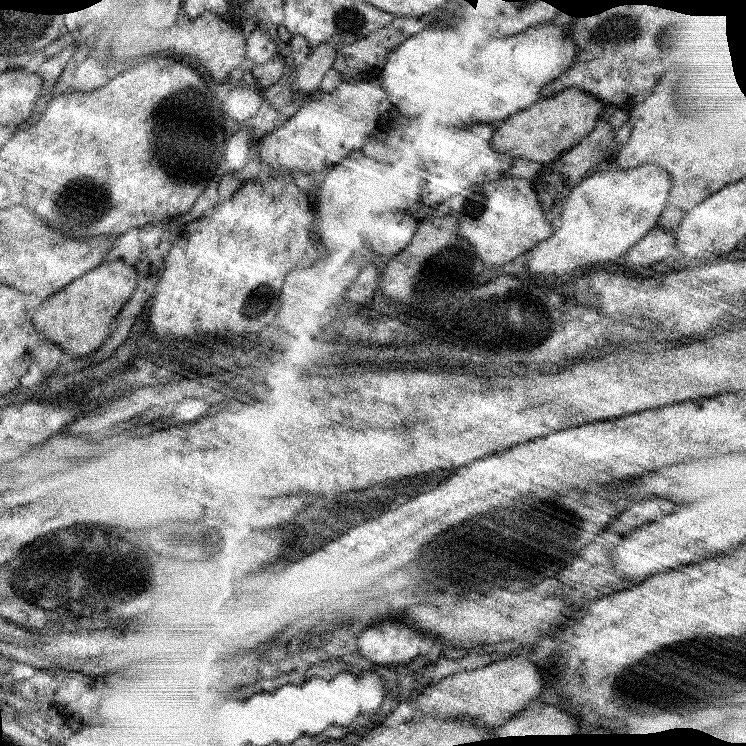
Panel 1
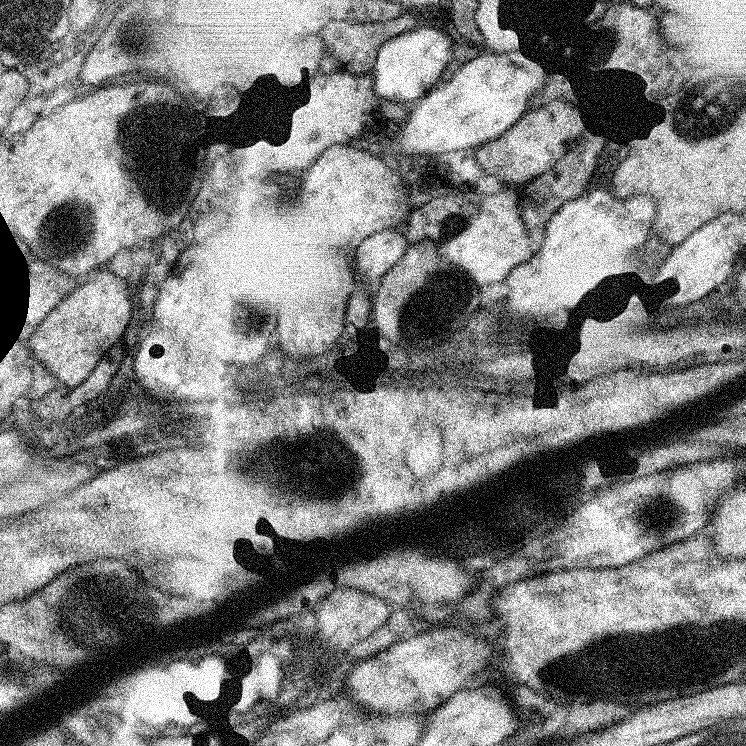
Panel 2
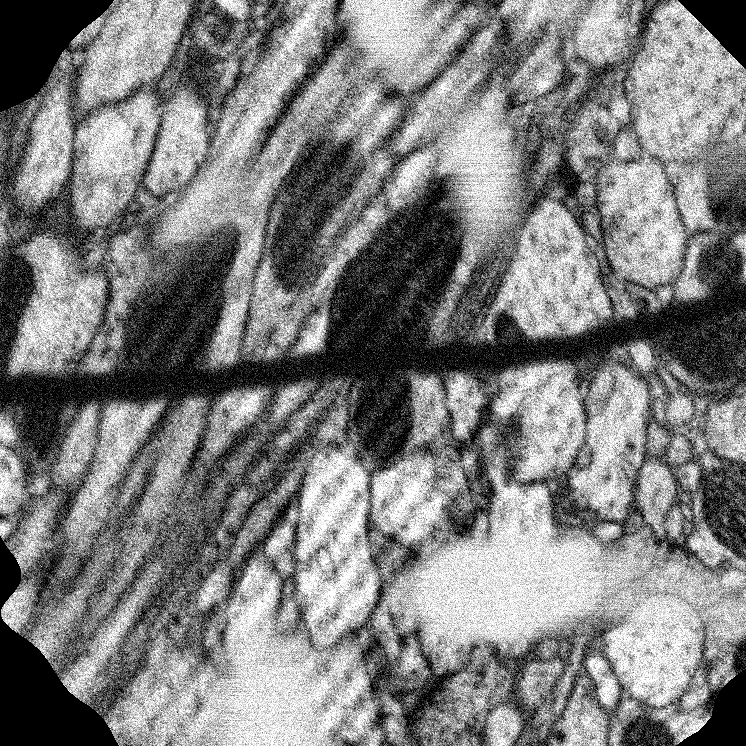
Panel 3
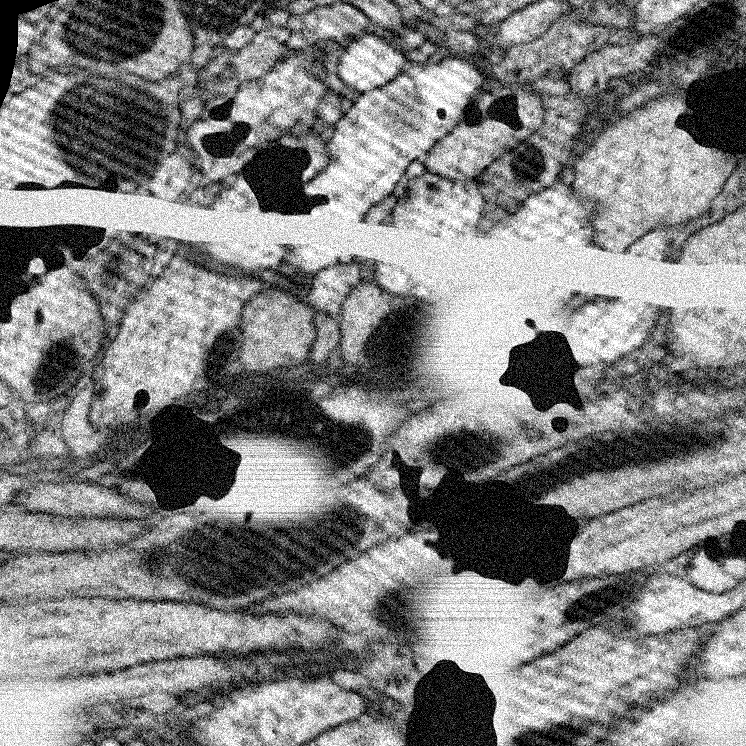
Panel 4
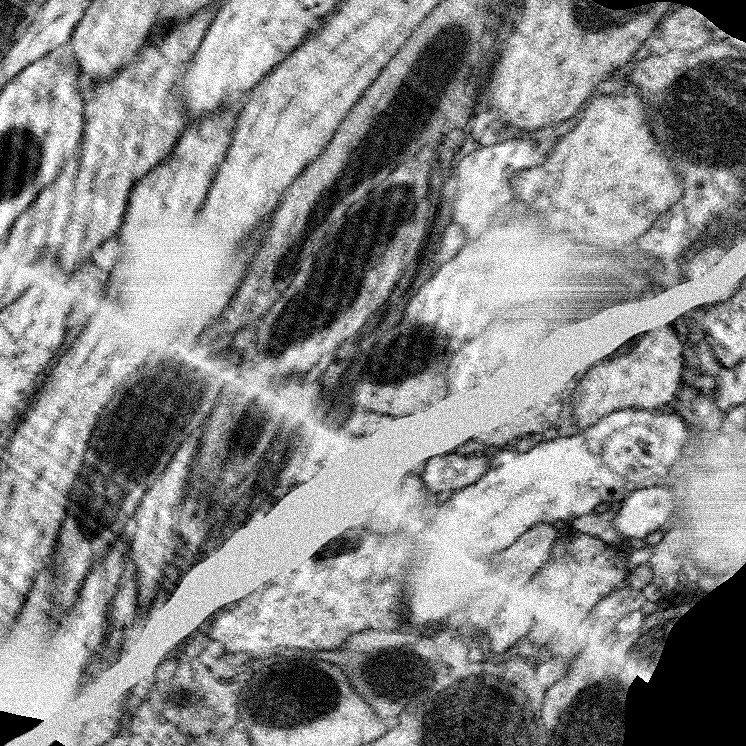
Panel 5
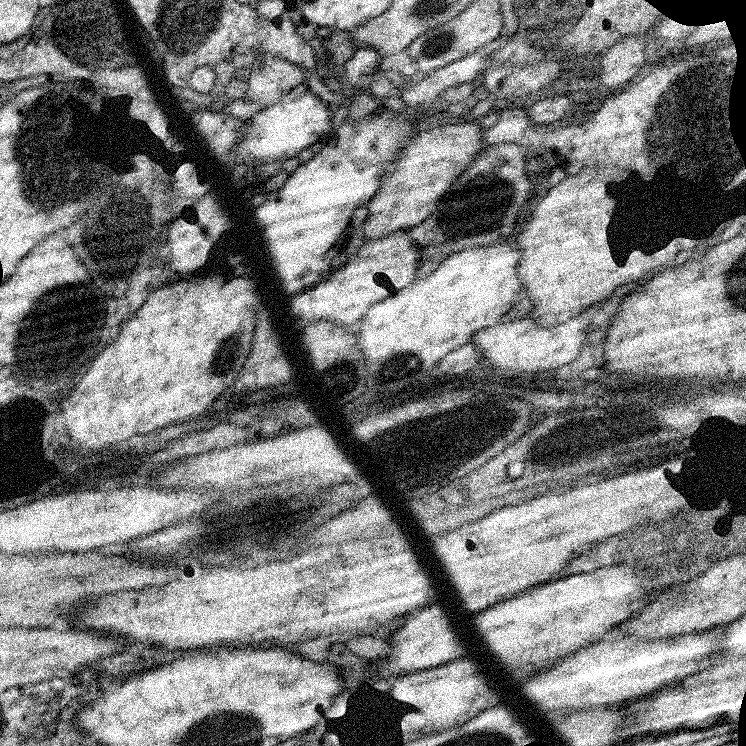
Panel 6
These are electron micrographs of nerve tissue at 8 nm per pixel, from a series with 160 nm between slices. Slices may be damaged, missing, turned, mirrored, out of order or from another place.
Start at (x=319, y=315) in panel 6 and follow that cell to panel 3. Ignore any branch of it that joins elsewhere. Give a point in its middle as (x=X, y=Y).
(x=416, y=502)

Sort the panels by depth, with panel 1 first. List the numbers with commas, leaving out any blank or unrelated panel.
1, 2, 3, 4, 5, 6

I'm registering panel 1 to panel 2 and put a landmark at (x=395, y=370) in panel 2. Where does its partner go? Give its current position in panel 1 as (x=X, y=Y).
(x=385, y=348)

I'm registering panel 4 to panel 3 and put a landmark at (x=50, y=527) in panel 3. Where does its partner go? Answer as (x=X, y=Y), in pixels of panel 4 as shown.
(x=719, y=511)

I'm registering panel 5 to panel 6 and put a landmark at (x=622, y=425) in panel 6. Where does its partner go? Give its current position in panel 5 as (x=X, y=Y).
(x=418, y=103)

